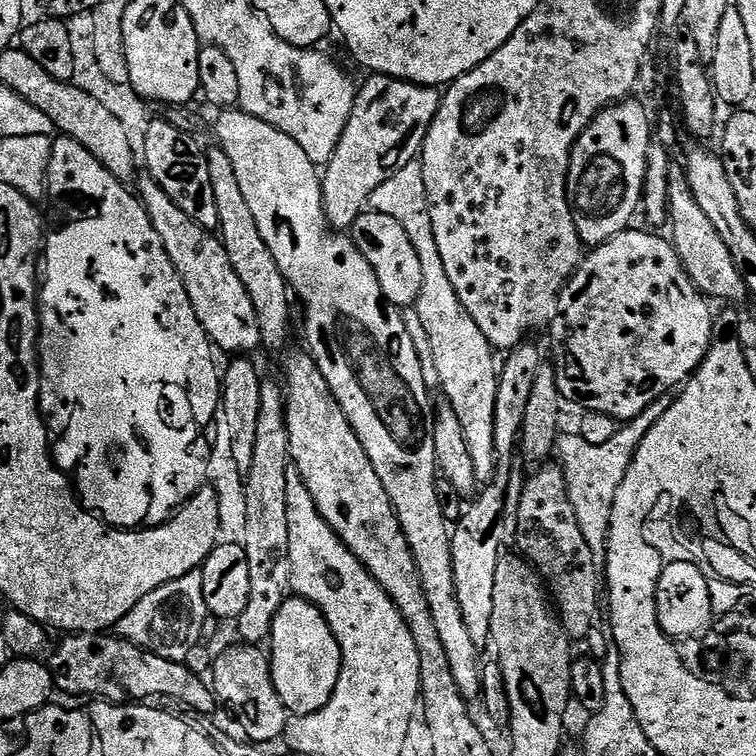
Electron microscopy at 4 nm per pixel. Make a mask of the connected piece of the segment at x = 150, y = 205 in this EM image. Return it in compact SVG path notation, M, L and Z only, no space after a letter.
M144 178L144 181L140 184L138 196L143 203L144 211L148 213L149 218L152 220L152 225L158 234L158 238L164 243L164 249L170 258L170 262L176 267L176 273L180 276L180 281L184 283L184 289L190 298L194 314L198 318L198 322L206 330L208 339L212 341L217 349L225 348L228 352L234 352L230 354L250 354L246 352L252 352L255 348L259 349L261 347L260 327L256 323L256 310L252 307L252 300L246 294L238 274L230 266L230 258L224 250L223 243L203 224L197 224L195 220L191 220L156 185L155 180Z

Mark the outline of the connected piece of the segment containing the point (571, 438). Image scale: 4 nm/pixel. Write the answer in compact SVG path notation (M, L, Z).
M663 396L651 404L642 414L621 425L613 438L606 444L590 444L584 440L579 433L563 433L557 439L556 456L560 468L563 470L563 477L566 478L567 496L570 498L571 505L574 506L575 517L578 518L579 529L582 530L583 537L587 544L593 548L599 547L599 542L603 541L603 534L607 533L608 525L605 522L597 524L592 522L594 518L594 508L596 504L604 504L612 492L610 492L610 481L612 480L612 456L619 455L623 460L632 460L642 439L645 438L649 430L652 429L654 422L666 414L672 405L669 397Z

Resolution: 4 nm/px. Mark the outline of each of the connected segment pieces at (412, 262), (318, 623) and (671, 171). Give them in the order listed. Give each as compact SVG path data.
M365 210L352 223L350 239L360 251L363 263L374 270L384 299L389 305L404 310L407 304L408 307L415 305L416 301L421 299L420 260L412 249L406 230L398 221L387 217L386 214Z
M285 599L272 623L271 644L271 663L273 665L284 664L285 668L284 680L277 679L275 681L280 704L287 708L292 716L309 716L322 710L322 706L326 706L334 694L336 683L340 677L340 649L336 647L336 640L332 637L332 631L326 618L308 600Z
M676 160L669 163L667 182L670 229L672 228L670 238L689 280L705 297L720 298L728 300L724 302L730 304L740 304L740 301L749 297L745 280L737 268L730 250L722 242L716 228L710 223L710 219L706 217L698 201L695 200L683 163L679 161L676 163Z

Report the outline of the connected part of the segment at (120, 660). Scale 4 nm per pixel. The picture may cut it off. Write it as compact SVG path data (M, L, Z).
M70 634L69 641L56 656L54 682L67 695L95 698L100 702L127 704L148 702L153 699L151 696L169 696L181 700L192 712L198 708L216 712L218 704L211 687L205 681L203 684L188 666L142 650L115 634Z

